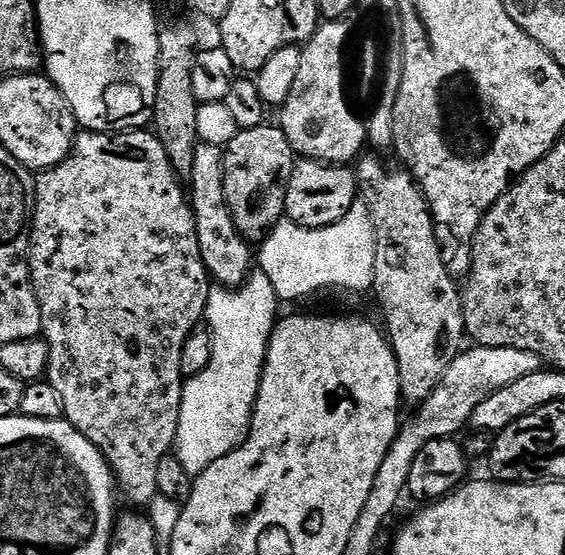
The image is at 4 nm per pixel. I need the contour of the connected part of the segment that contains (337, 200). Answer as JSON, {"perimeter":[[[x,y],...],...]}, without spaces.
{"perimeter":[[[300,157],[290,173],[290,185],[286,185],[284,213],[289,223],[297,223],[306,229],[322,229],[342,221],[357,201],[356,173],[351,166]]]}

